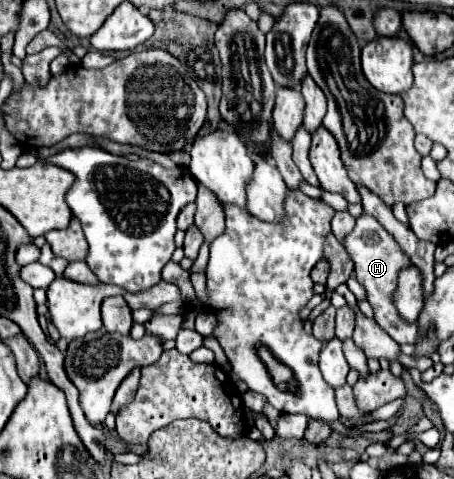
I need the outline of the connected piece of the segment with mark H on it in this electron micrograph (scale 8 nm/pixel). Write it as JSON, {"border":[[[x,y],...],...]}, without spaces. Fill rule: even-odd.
{"border":[[[366,213],[356,219],[356,227],[346,237],[344,247],[350,253],[350,257],[354,259],[354,275],[358,279],[358,283],[366,289],[366,299],[374,309],[374,321],[400,345],[418,343],[418,339],[420,339],[418,321],[408,323],[406,319],[400,317],[398,309],[394,307],[398,275],[402,269],[408,269],[412,265],[410,257],[400,249],[400,245],[394,241],[394,237],[390,237],[390,233],[386,233],[386,229],[382,229],[382,225],[378,225],[378,221],[374,221],[374,217],[370,217]]]}

